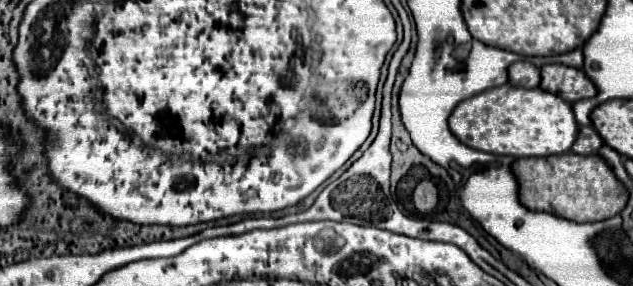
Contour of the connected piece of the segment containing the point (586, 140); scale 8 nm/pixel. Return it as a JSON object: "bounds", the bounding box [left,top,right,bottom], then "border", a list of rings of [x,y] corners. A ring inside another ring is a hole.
{"bounds":[571,125,603,155],"border":[[[589,125],[589,127],[581,127],[579,137],[577,137],[577,141],[575,141],[575,145],[573,145],[571,151],[579,153],[579,155],[591,155],[591,153],[597,153],[601,145],[603,145],[603,139]]]}

